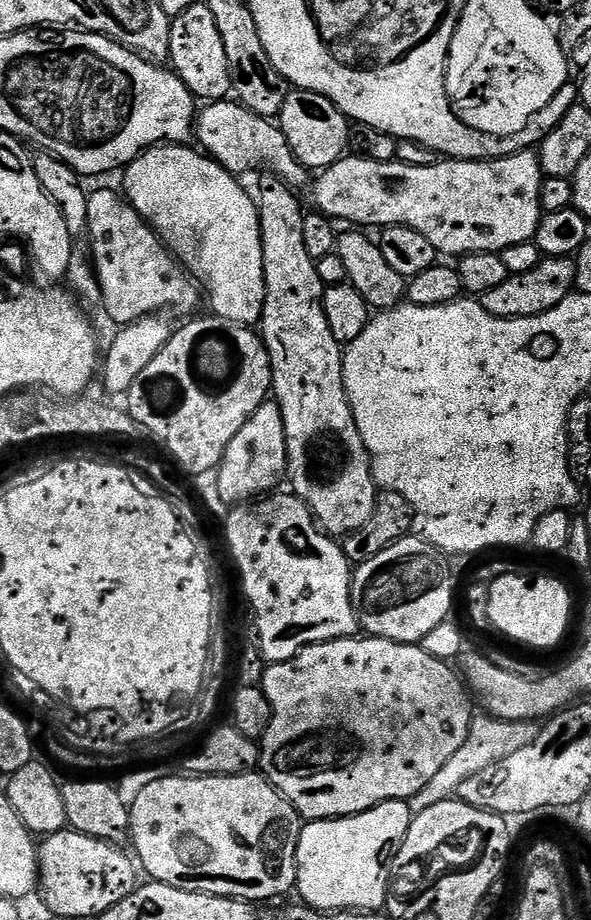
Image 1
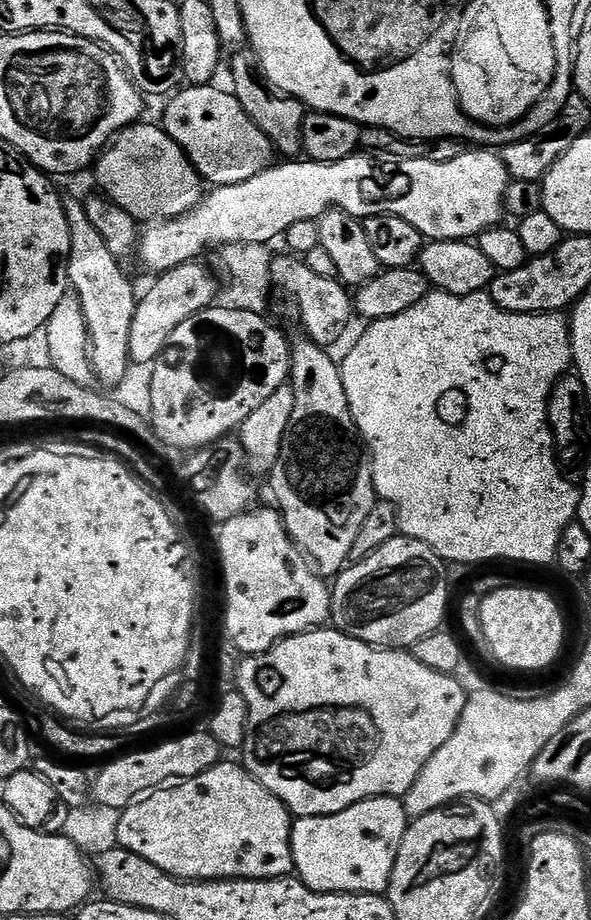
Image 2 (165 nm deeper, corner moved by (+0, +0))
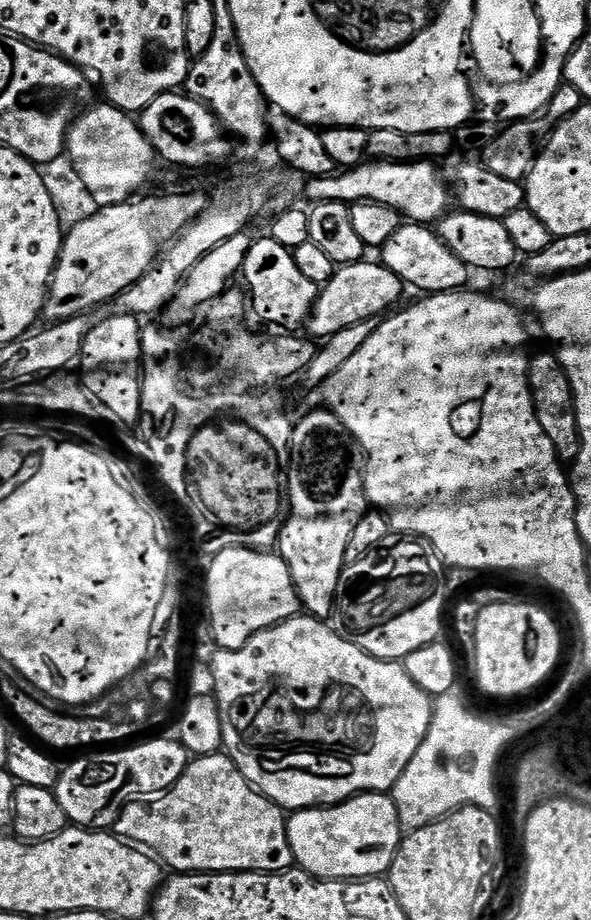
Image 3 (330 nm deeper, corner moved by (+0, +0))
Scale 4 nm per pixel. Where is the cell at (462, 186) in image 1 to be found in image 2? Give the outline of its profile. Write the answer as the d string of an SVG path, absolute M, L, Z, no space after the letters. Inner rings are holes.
M465 150L462 158L454 158L451 162L434 162L431 158L421 158L419 160L394 160L391 158L380 159L372 154L353 154L342 158L338 162L318 162L307 158L296 158L291 162L280 162L275 166L262 170L262 174L254 174L254 178L246 178L246 182L238 182L234 186L216 186L211 189L212 193L201 195L200 201L197 202L195 208L191 208L186 214L176 216L172 220L162 220L152 222L147 225L148 228L139 233L138 243L134 249L134 256L140 259L140 264L146 271L151 274L163 274L174 270L183 264L190 264L201 259L204 248L216 248L227 246L234 243L262 243L271 245L271 240L279 241L285 232L290 230L290 226L294 226L294 222L306 222L307 220L319 221L320 217L326 212L332 211L333 208L341 208L344 212L349 212L352 216L367 218L377 216L378 214L394 214L394 218L406 218L406 222L410 222L410 226L414 226L414 230L418 230L429 241L434 240L467 240L479 237L481 232L487 228L495 228L501 223L500 219L505 219L504 199L506 198L506 186L510 182L510 177L506 166L502 162L499 151L496 150Z

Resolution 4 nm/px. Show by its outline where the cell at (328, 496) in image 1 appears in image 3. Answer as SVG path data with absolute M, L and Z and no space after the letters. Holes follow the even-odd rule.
M320 406L317 412L308 412L301 420L295 421L292 430L292 461L288 464L288 487L286 489L286 504L290 509L290 515L285 519L284 528L280 531L278 541L278 555L284 559L286 566L290 570L290 578L294 582L296 592L300 595L300 602L303 611L307 615L317 618L328 618L328 615L337 611L336 591L338 590L338 582L340 576L344 573L346 567L344 559L346 558L346 546L350 542L350 534L354 531L354 526L358 526L358 522L362 522L365 512L369 511L370 505L368 495L364 493L364 462L366 456L362 451L356 439L352 437L346 430L346 426L335 416L334 413L328 411L327 407Z

